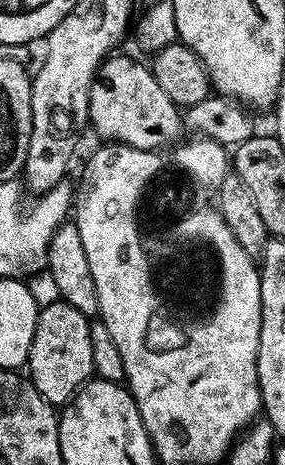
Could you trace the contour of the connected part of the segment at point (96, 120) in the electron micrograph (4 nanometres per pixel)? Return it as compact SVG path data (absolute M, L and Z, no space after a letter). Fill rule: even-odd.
M121 53L106 57L89 89L91 130L106 143L121 142L124 146L154 152L160 151L160 146L172 147L183 134L182 111L155 84L155 76L146 63L144 66Z

